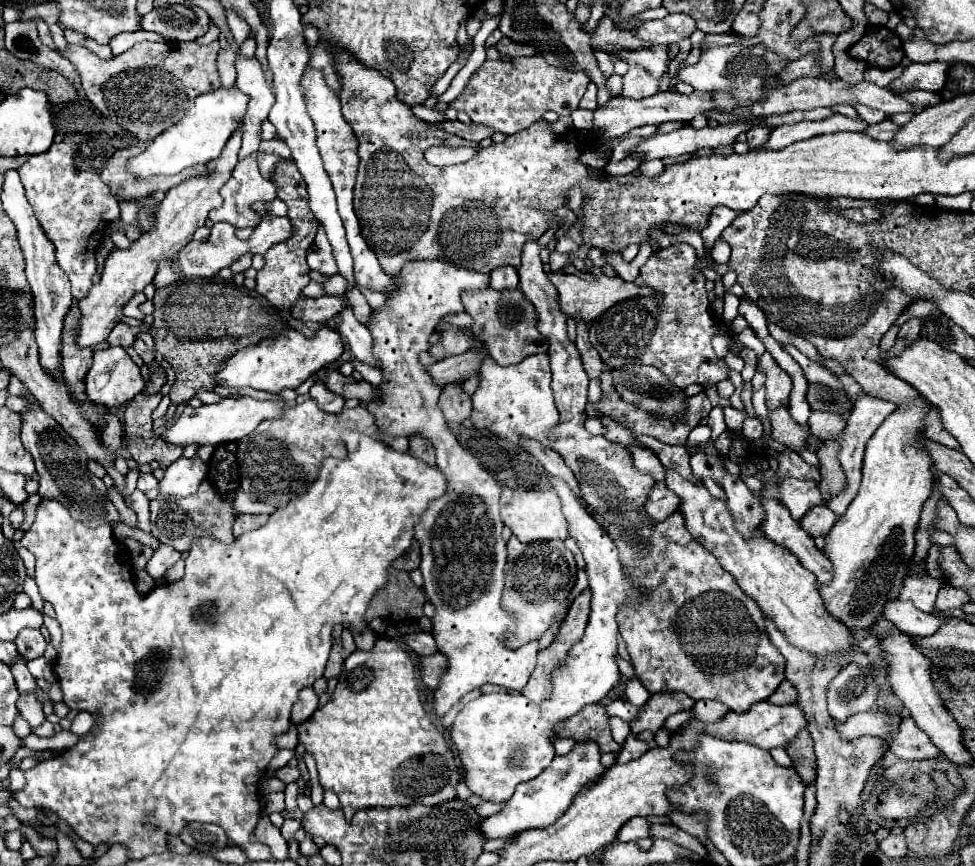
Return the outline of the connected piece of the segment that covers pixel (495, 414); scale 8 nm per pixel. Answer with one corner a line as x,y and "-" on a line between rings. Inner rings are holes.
529,355
525,361
517,365
501,367
491,357
486,356
479,371
479,389
473,393
473,413
471,421
477,429
489,429
491,433
507,439
511,443
519,441
519,435
531,437
549,445
545,433
551,431
559,419
553,391
551,391
551,369
549,355

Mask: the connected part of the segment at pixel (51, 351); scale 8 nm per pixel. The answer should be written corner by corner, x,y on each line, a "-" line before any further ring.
7,171
5,173
5,185
3,185
3,209
15,223
19,231
19,243
27,261
27,281
31,285
33,297
35,297
35,317
37,317
37,327
35,327
35,337
39,345
39,355
41,355
41,365
47,369
49,375
53,375
59,383
61,379
61,359
59,359
59,347
61,347
61,331
63,331
63,317
67,315
67,309
73,305
73,295
71,295
71,283
67,275
59,269
55,261
55,249
51,241
45,237
41,231
39,223
35,221
35,215
31,211
31,205
25,199
25,189
21,185
19,173
17,171

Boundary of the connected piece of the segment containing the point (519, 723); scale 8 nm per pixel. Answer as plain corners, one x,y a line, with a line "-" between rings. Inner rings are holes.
547,475
547,479
561,499
563,515
569,523
569,537
577,541
583,553
589,587
593,587
593,607
585,637
569,649
565,661
559,663
559,667
551,675
553,691
549,699
545,699
541,705
535,705
519,693
487,693
479,699
469,701
457,715
451,735
465,769
465,785
473,795
479,795
483,801
493,803
509,801
519,783
535,779
553,761
555,747
551,743
551,737
553,727
559,721
573,717
589,703
599,703
619,683
621,673
615,663
619,629
615,615
623,603
627,603
629,599
639,599
639,593
633,591
629,579
621,569
615,543
607,537
607,533
603,533
599,523
583,509
583,505
579,505
579,499
575,497
575,493
571,493
571,489
567,489
565,481
559,481
551,475

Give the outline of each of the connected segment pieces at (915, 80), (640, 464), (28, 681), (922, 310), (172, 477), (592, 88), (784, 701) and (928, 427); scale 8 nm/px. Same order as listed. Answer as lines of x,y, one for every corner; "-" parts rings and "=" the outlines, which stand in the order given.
931,61
931,63
909,63
903,73
891,83
891,89
897,93
909,91
909,89
925,89
937,93
945,83
945,71
947,63
943,61
=
629,447
629,449
631,449
631,457
633,457
635,469
651,473
655,481
665,481
667,469
661,465
661,461
657,459
657,455
653,451
641,449
641,447
=
19,657
19,665
13,665
11,671
13,671
13,677
15,677
17,685
19,685
19,693
27,693
27,691
35,691
37,693
37,691
41,691
37,687
37,683
35,683
35,677
29,673
27,661
23,657
=
916,300
903,311
894,324
901,327
908,320
915,317
925,318
933,313
933,311
936,309
937,307
929,301
=
181,457
165,469
165,477
159,481
159,493
187,497
199,489
201,481
207,477
207,471
209,465
199,457
=
590,83
589,87
587,87
587,91
585,91
579,107
588,110
595,110
597,108
597,87
594,83
=
783,681
767,701
771,701
773,705
793,705
797,703
797,691
789,681
=
931,407
931,411
929,411
927,417
925,417
925,437
931,439
931,441
941,443
941,445
945,445
945,447
959,449
957,439
955,439
951,433
947,433
947,431
943,429
941,417
939,417
939,413
937,413
935,407

